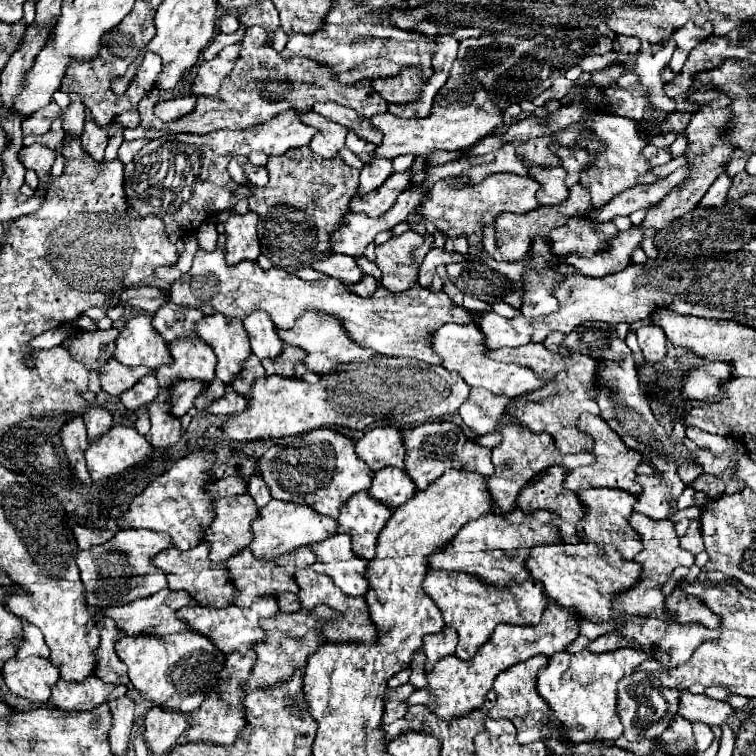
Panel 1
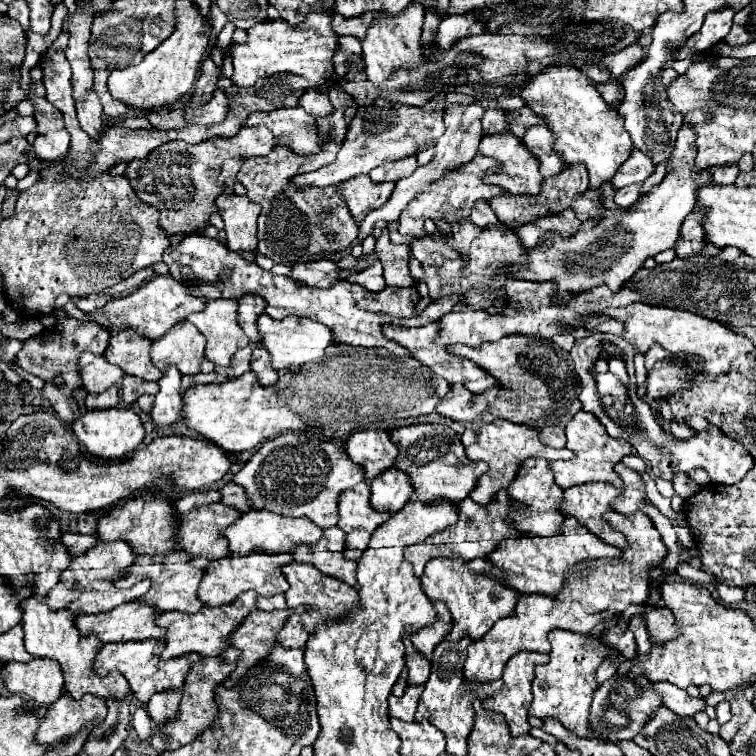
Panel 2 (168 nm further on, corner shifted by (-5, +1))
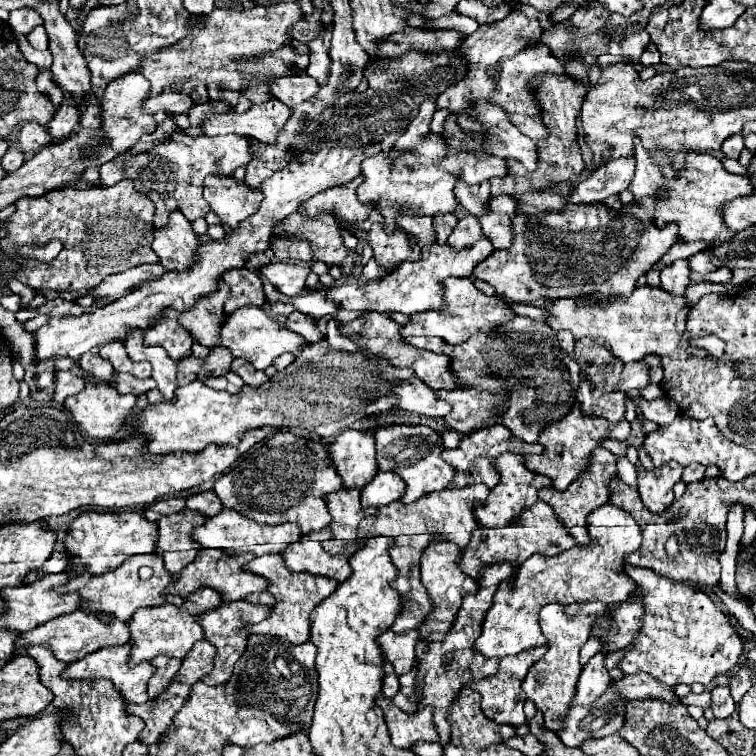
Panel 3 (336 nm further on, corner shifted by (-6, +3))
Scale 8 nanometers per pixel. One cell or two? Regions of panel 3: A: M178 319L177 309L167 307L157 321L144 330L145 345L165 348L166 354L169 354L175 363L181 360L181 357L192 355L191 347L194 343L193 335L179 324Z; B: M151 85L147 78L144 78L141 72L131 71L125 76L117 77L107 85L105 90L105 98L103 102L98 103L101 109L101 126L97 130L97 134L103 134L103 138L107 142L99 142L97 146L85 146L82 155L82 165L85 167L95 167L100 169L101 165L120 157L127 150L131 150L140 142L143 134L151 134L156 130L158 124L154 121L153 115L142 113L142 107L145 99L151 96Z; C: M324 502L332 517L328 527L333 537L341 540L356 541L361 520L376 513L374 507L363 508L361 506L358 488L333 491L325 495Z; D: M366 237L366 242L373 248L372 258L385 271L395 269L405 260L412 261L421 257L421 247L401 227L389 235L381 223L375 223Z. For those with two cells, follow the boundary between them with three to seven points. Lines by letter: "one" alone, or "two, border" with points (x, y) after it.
A: one
B: one
C: one
D: one

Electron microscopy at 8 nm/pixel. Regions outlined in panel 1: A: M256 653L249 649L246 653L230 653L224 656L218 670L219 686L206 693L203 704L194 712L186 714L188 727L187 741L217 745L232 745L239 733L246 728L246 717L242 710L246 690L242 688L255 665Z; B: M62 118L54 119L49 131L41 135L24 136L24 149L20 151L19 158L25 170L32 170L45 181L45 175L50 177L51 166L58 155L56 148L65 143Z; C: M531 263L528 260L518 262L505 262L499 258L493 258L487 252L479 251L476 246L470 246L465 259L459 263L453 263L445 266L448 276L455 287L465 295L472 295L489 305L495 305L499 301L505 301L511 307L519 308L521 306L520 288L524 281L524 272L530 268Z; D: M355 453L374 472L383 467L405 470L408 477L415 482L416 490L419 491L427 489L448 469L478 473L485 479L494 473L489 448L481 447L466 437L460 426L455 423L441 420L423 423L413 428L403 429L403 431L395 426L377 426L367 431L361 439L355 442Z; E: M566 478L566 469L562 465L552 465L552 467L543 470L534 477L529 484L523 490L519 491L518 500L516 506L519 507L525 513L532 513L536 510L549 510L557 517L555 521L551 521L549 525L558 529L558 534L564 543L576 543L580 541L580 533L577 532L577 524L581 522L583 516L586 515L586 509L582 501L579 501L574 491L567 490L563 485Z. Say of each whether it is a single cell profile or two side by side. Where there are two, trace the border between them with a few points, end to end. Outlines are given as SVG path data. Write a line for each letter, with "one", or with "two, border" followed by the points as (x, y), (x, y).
A: one
B: two, border (24, 146), (41, 143), (55, 149)
C: one
D: two, border (402, 431), (402, 444), (405, 447), (404, 469)
E: one

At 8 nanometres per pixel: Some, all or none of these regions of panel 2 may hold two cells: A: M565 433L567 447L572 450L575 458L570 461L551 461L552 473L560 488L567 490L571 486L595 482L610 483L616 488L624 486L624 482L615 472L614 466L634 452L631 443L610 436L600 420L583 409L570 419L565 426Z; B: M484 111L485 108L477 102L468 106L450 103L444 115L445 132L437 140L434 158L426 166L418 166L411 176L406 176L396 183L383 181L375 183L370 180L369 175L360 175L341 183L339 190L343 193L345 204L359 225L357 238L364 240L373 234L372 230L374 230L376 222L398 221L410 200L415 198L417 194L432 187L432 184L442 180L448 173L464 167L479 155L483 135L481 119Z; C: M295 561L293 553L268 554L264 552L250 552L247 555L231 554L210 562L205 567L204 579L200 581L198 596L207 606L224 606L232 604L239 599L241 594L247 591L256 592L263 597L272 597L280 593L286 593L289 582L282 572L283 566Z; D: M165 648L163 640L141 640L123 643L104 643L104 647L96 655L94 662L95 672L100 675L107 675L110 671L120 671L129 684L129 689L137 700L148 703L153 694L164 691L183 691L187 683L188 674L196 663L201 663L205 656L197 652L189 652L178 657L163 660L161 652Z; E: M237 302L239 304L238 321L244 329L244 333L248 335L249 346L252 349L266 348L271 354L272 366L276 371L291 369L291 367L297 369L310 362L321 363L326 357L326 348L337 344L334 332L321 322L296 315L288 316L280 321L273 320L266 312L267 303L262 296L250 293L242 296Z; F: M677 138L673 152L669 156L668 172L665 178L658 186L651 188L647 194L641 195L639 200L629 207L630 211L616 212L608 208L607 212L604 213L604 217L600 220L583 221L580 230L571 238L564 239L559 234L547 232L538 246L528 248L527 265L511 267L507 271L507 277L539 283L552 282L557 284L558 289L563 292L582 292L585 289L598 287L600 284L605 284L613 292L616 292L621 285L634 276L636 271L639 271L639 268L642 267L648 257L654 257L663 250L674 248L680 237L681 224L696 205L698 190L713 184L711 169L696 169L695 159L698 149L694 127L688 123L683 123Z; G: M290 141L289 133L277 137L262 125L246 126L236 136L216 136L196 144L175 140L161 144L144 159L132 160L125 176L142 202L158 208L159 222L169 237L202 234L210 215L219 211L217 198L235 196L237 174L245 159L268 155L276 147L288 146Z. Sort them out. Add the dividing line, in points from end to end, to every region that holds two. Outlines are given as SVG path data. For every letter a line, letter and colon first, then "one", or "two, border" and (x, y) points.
A: one
B: two, border (395, 183), (387, 201), (380, 207), (372, 209), (360, 221), (359, 225)
C: one
D: one
E: two, border (266, 312), (257, 322), (257, 328), (262, 337), (261, 346)
F: one
G: one

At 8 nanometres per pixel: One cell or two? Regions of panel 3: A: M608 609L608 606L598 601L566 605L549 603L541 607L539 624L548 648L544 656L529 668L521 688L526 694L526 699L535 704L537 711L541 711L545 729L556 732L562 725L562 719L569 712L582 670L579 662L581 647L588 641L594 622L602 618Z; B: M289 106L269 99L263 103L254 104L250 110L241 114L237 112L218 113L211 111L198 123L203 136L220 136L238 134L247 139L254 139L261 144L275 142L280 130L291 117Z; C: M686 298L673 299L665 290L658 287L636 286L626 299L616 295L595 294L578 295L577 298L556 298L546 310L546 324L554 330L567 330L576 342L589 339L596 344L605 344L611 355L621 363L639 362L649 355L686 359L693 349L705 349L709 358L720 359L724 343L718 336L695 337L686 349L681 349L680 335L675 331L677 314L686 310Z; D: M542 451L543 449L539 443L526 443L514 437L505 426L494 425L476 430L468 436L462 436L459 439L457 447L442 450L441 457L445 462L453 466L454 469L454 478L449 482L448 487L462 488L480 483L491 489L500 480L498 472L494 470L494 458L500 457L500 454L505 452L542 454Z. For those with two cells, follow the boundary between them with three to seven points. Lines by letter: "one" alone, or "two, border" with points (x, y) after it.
A: one
B: one
C: one
D: one

